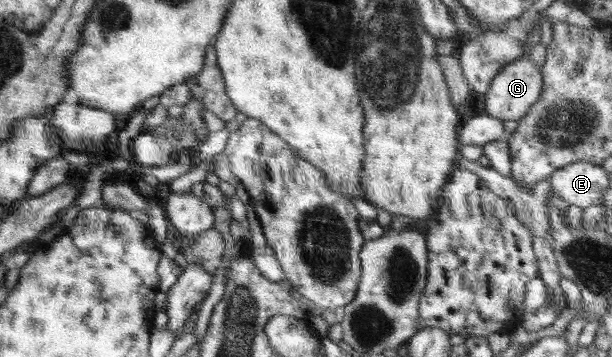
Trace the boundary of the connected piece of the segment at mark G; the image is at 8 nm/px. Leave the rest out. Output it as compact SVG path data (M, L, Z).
M528 55L517 58L513 64L505 66L493 77L486 96L486 113L501 120L519 120L528 113L531 105L538 101L542 93L542 74Z

